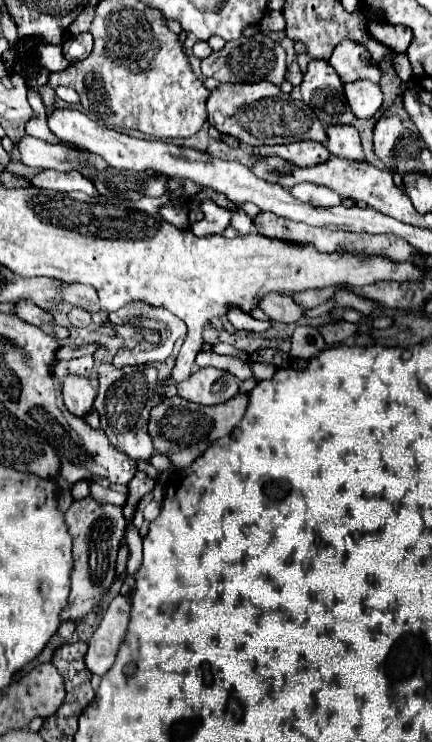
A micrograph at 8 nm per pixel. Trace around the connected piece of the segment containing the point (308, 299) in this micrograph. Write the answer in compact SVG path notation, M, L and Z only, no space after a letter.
M341 286L321 288L321 290L307 290L307 292L295 292L295 294L293 294L293 300L295 300L301 308L315 308L315 306L331 300L339 288L341 288Z

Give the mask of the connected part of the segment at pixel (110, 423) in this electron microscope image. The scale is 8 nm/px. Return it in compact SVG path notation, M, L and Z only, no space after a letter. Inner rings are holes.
M103 362L99 366L99 392L95 398L95 410L103 420L103 432L107 434L109 442L133 460L149 460L153 454L153 446L145 430L149 422L149 390L157 390L157 370L153 364L115 368L113 364Z

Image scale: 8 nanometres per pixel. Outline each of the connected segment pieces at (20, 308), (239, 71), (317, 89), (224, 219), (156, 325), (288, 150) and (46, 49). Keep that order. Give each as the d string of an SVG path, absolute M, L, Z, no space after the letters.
M21 300L15 304L15 314L25 320L27 324L33 324L33 326L41 326L41 324L53 324L53 316L45 310L41 310L37 304L33 302L27 302L27 300Z
M257 34L257 36L243 36L239 40L231 40L223 46L223 50L213 52L209 58L201 60L201 70L205 78L215 78L219 82L273 82L275 86L281 86L287 72L287 54L281 48L279 42L275 42L269 36Z
M311 60L301 82L303 102L313 108L323 124L353 124L343 84L327 60Z
M211 200L201 202L203 218L191 226L191 232L195 236L207 236L207 234L221 234L229 226L229 212L221 206L217 206Z
M131 302L125 304L125 308L121 308L121 316L131 316L131 318L139 318L139 326L141 328L153 328L161 334L163 340L177 340L181 336L185 336L187 326L183 320L179 320L177 316L169 314L169 310L165 308L153 308L147 306L143 302Z
M295 142L295 144L285 144L285 146L261 146L255 148L255 156L281 156L297 166L315 166L325 162L329 158L329 150L321 142Z
M49 44L49 46L39 46L39 50L37 50L37 62L43 66L43 68L47 68L49 72L61 72L61 70L67 70L69 66L71 66L71 62L63 56L63 50L61 50L61 46L53 46L53 44Z

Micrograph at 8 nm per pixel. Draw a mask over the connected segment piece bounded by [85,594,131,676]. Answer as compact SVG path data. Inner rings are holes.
M121 594L115 596L99 628L89 640L85 664L95 676L103 676L113 666L119 644L123 642L127 626L129 626L129 610L131 610L129 596L121 596Z

